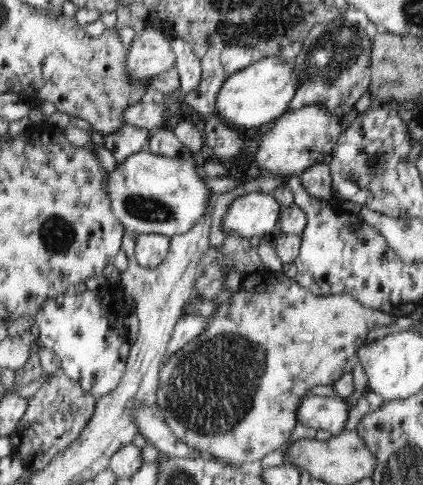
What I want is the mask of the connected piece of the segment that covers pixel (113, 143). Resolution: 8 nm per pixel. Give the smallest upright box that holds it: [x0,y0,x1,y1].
[104,123,149,163]

